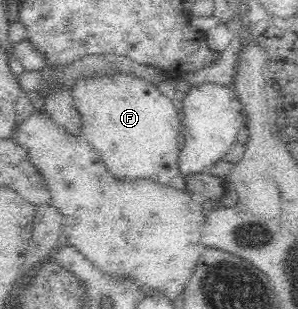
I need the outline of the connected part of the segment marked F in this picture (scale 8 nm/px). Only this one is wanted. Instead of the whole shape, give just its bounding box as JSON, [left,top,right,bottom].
[72,75,181,183]

